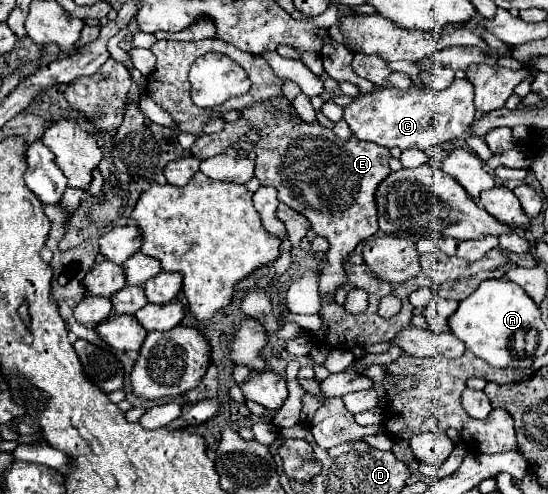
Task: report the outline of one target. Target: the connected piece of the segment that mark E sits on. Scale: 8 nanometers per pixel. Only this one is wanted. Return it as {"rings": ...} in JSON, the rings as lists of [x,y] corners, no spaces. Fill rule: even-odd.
{"rings":[[[288,99],[278,101],[278,113],[266,115],[266,109],[244,109],[242,119],[228,123],[220,133],[198,137],[192,145],[192,155],[198,159],[208,159],[224,153],[228,147],[237,148],[237,142],[254,129],[258,134],[256,151],[256,177],[262,185],[272,185],[278,189],[278,201],[286,203],[294,211],[302,213],[316,235],[330,243],[326,251],[326,265],[320,269],[320,297],[334,299],[338,289],[348,283],[344,263],[354,247],[372,237],[378,231],[378,215],[374,205],[374,189],[390,173],[388,161],[390,153],[372,141],[360,141],[356,137],[340,139],[332,129],[324,129],[318,123],[292,121],[288,117]],[[298,193],[318,193],[320,207],[312,209],[306,205]]]}

